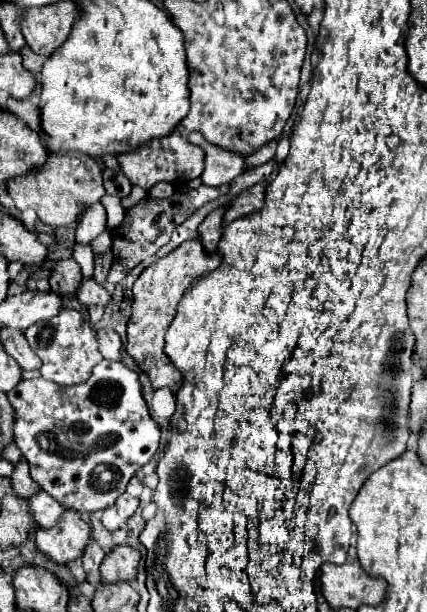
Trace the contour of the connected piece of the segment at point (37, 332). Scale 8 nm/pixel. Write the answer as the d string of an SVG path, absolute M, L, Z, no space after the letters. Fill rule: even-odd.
M64 308L54 318L44 320L44 322L36 322L34 326L30 326L28 332L24 332L24 336L30 342L30 348L42 360L40 376L44 380L56 382L60 386L86 382L92 368L102 360L102 356L98 352L96 332L90 328L88 320L78 310L66 310Z

